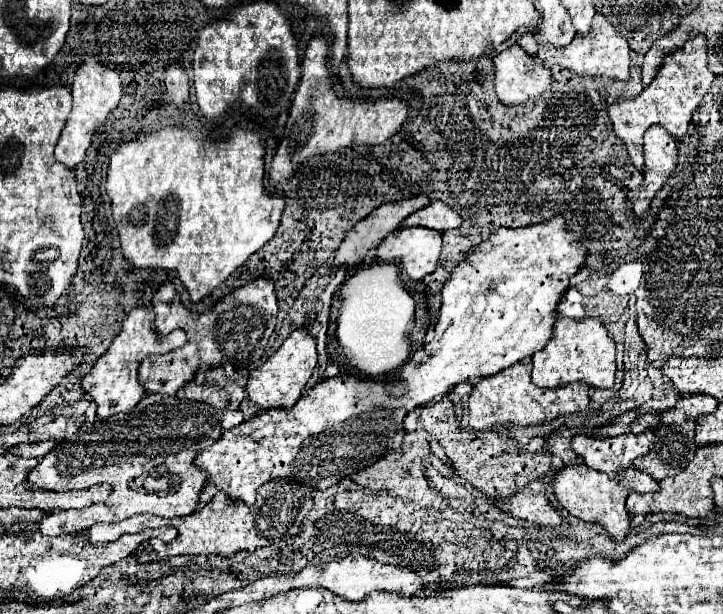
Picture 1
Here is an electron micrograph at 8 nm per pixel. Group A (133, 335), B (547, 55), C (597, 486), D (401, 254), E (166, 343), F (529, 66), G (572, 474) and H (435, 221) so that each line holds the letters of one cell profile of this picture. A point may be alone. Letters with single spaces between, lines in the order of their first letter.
A E
B
C G
D
F
H

